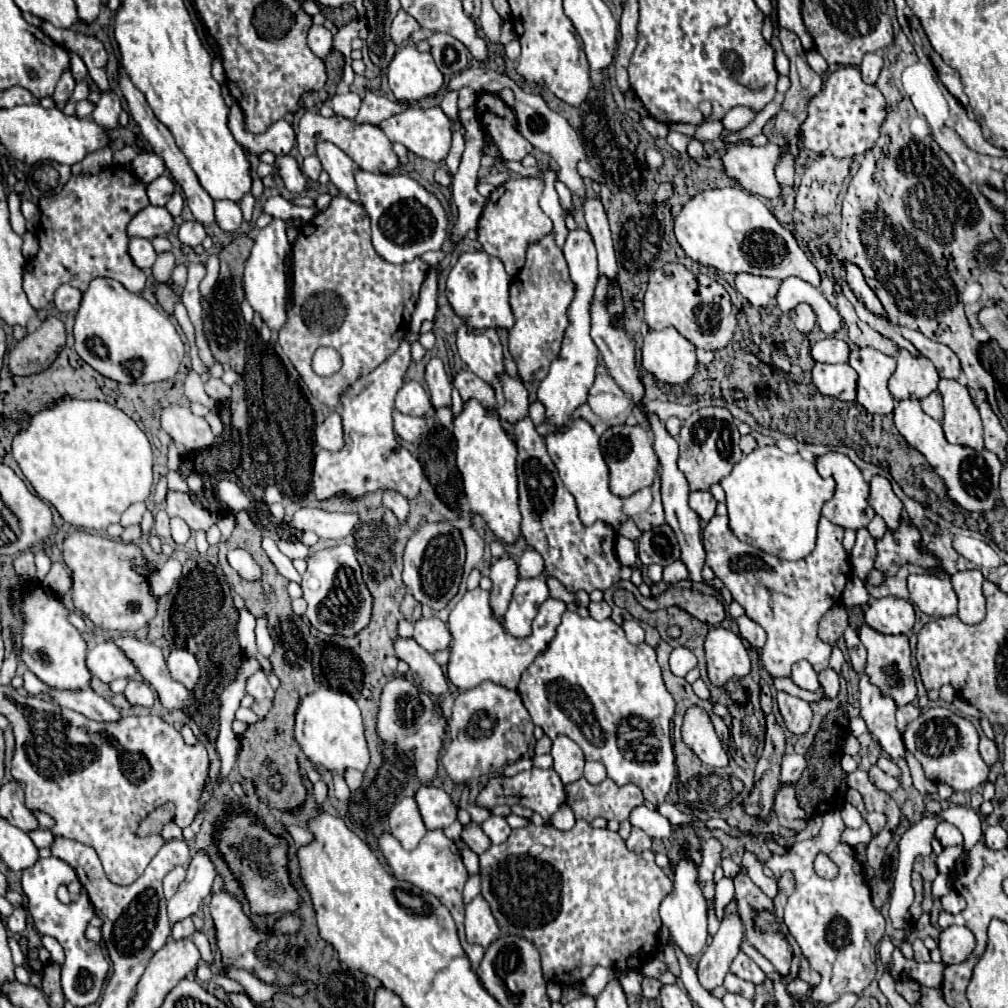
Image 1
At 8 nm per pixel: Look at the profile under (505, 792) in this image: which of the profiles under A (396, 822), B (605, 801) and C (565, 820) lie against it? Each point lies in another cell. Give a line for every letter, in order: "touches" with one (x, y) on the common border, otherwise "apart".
A: apart
B: touches (565, 792)
C: touches (555, 812)

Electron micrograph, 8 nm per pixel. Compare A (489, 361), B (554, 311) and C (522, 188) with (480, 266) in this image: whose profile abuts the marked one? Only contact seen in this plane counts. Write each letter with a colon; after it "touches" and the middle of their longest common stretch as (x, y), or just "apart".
A: touches (478, 329)
B: touches (509, 305)
C: touches (500, 261)

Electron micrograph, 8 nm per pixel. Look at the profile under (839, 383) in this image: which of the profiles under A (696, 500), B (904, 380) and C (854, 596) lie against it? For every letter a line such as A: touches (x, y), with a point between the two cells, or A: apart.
A: apart
B: apart
C: apart

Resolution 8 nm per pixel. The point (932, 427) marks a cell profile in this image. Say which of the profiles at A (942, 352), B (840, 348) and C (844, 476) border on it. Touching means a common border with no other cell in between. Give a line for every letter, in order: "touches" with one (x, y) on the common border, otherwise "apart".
A: apart
B: apart
C: apart

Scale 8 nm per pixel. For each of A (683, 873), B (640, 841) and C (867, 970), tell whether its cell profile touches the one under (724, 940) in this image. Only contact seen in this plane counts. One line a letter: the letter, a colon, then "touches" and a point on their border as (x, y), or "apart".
A: touches (701, 953)
B: apart
C: apart

